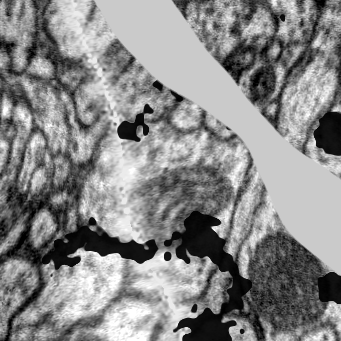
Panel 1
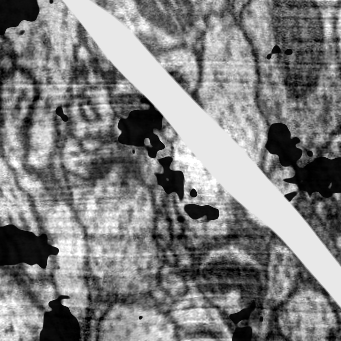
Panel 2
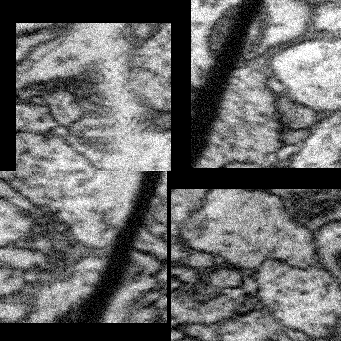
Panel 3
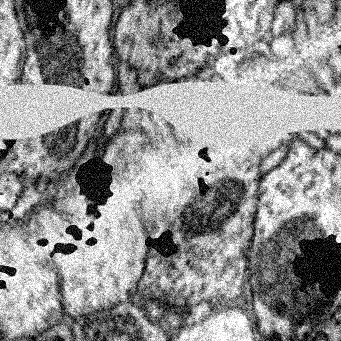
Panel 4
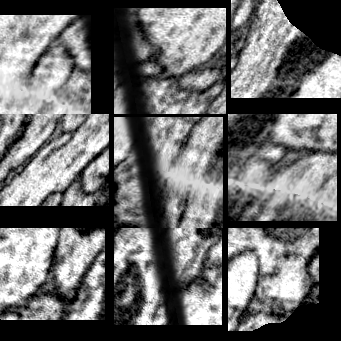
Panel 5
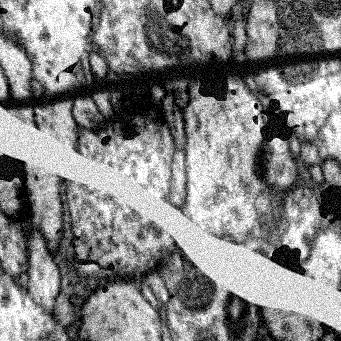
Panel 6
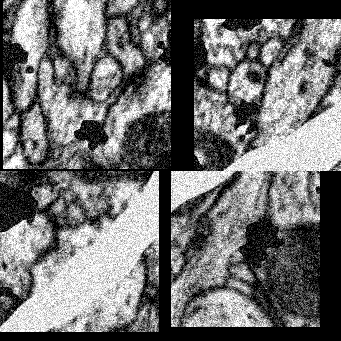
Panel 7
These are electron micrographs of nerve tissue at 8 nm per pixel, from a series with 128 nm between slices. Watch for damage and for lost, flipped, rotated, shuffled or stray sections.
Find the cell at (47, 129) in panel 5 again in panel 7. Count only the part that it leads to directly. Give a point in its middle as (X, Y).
(35, 146)

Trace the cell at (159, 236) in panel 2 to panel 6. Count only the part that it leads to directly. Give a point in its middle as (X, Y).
(178, 191)

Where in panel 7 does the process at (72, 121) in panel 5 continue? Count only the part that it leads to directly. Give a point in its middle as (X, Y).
(64, 72)

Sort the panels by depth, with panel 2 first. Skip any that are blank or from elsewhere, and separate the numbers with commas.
2, 6, 4, 3, 1, 7, 5

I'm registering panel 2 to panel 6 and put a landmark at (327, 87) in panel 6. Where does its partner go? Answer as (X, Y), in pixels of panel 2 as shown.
(327, 115)

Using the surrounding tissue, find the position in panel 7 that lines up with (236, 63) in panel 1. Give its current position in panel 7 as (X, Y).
(224, 57)

